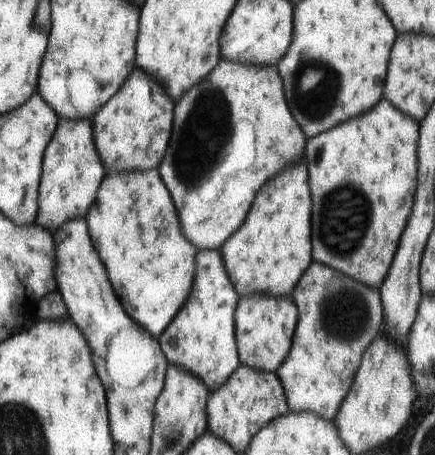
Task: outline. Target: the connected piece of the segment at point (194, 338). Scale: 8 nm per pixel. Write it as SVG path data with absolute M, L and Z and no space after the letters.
M199 251L195 257L195 281L191 287L191 293L183 305L183 309L177 313L177 317L165 328L161 333L161 349L167 356L169 365L177 365L179 369L199 377L203 381L203 385L207 385L209 393L213 393L214 389L219 389L221 385L225 385L225 381L231 377L231 374L239 364L237 340L235 335L235 310L238 306L239 295L235 291L235 287L231 285L229 273L223 265L223 255L219 251Z

